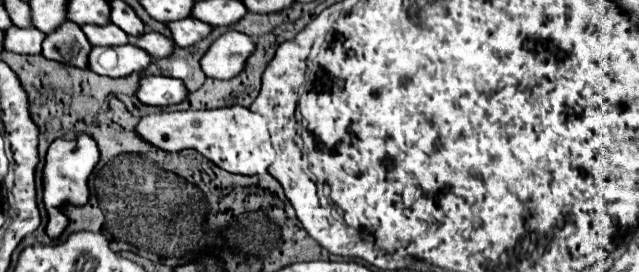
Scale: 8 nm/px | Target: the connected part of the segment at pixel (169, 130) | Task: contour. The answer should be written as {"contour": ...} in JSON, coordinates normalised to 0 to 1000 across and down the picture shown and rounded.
{"contour":[[[382,390],[232,419],[213,456],[213,493],[225,522],[257,559],[282,559],[291,544],[304,544],[326,588],[332,588],[338,610],[382,647],[413,640],[429,588],[429,544],[423,529],[416,441]]]}

